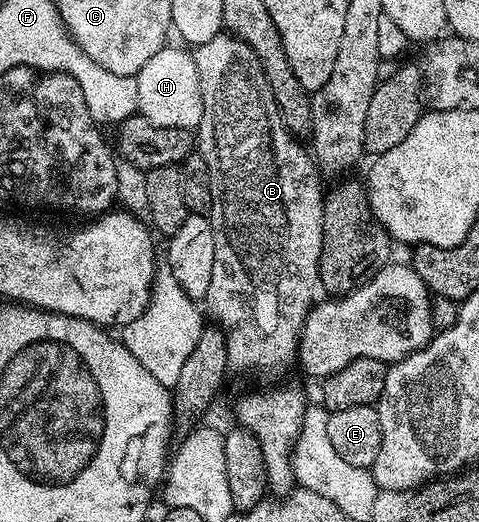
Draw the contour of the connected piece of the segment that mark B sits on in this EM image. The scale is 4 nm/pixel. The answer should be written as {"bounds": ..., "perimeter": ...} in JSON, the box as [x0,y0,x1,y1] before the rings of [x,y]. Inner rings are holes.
{"bounds":[191,32,325,370],"perimeter":[[[221,32],[209,40],[209,44],[201,44],[194,47],[191,54],[193,64],[197,68],[197,80],[201,84],[201,104],[203,115],[201,124],[197,128],[197,153],[209,164],[209,180],[211,181],[211,227],[213,228],[213,276],[209,276],[209,292],[205,299],[206,313],[212,314],[214,325],[222,330],[227,341],[227,365],[235,370],[279,370],[283,362],[296,357],[299,337],[303,331],[303,325],[307,314],[311,311],[317,295],[315,290],[320,289],[319,261],[321,260],[321,248],[323,247],[323,196],[325,193],[324,179],[321,171],[308,147],[303,146],[298,137],[288,130],[283,123],[283,117],[279,111],[277,100],[269,88],[269,80],[259,63],[259,57],[246,46],[240,38],[230,32]]]}

